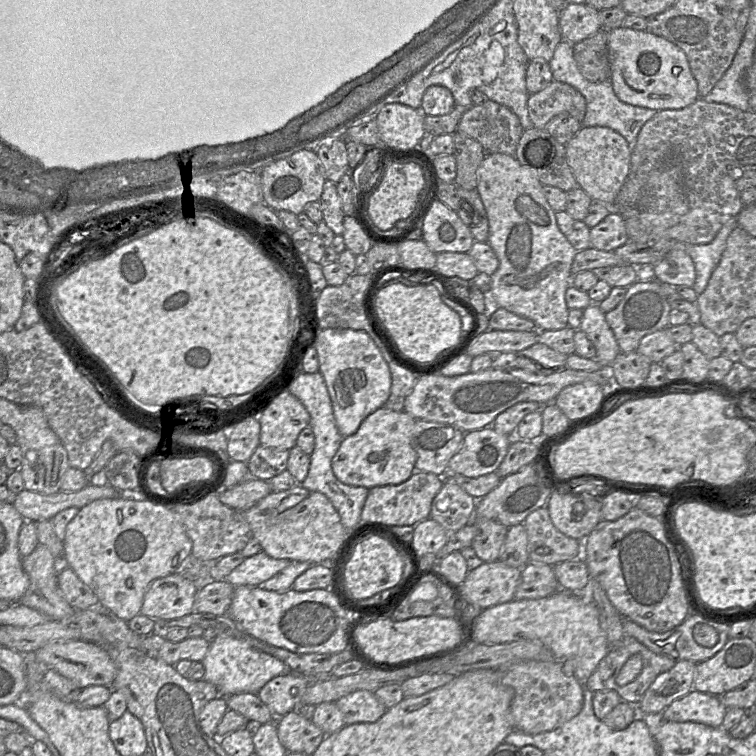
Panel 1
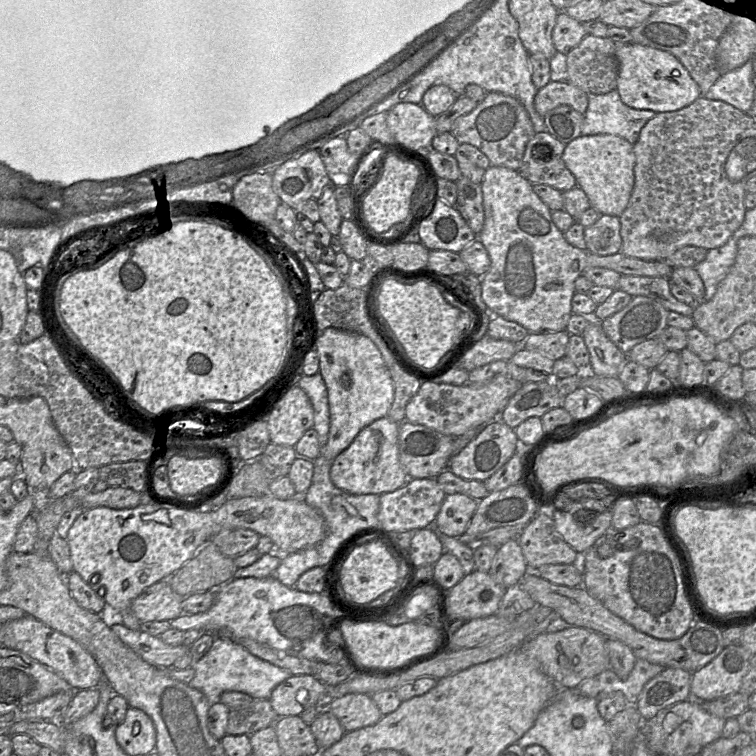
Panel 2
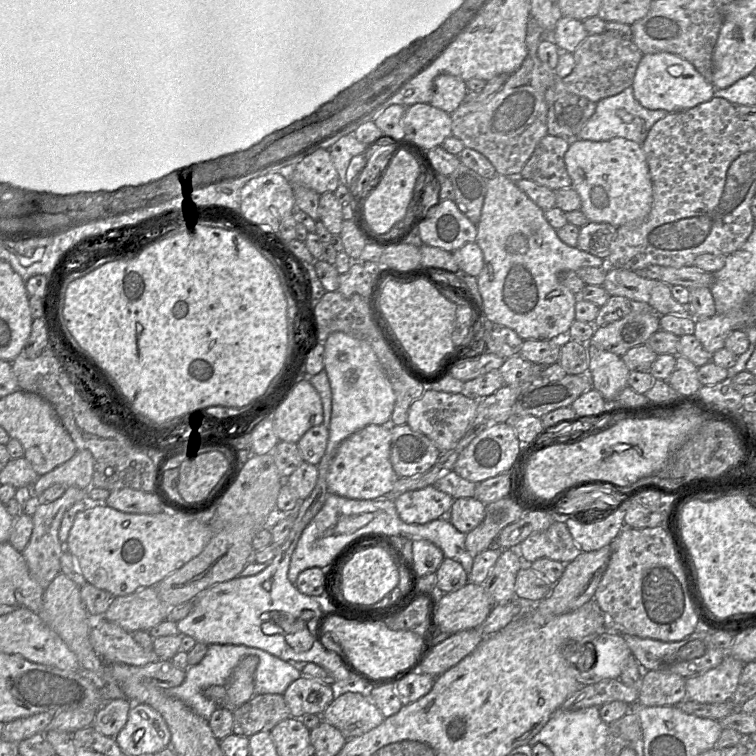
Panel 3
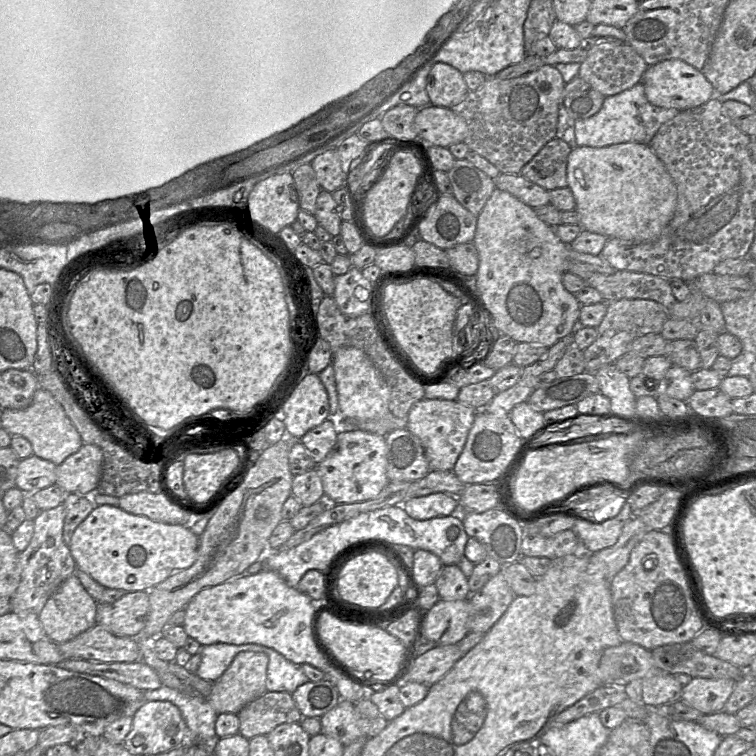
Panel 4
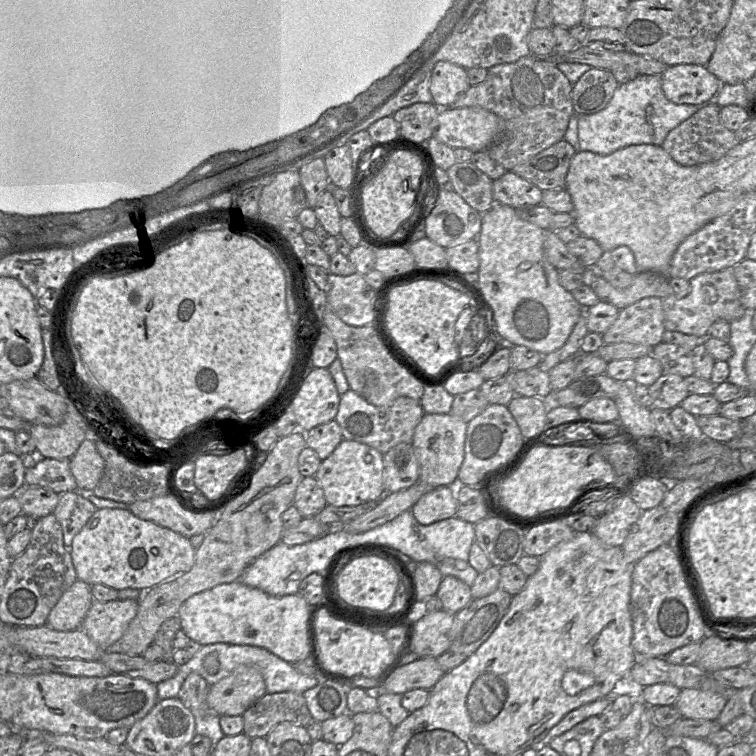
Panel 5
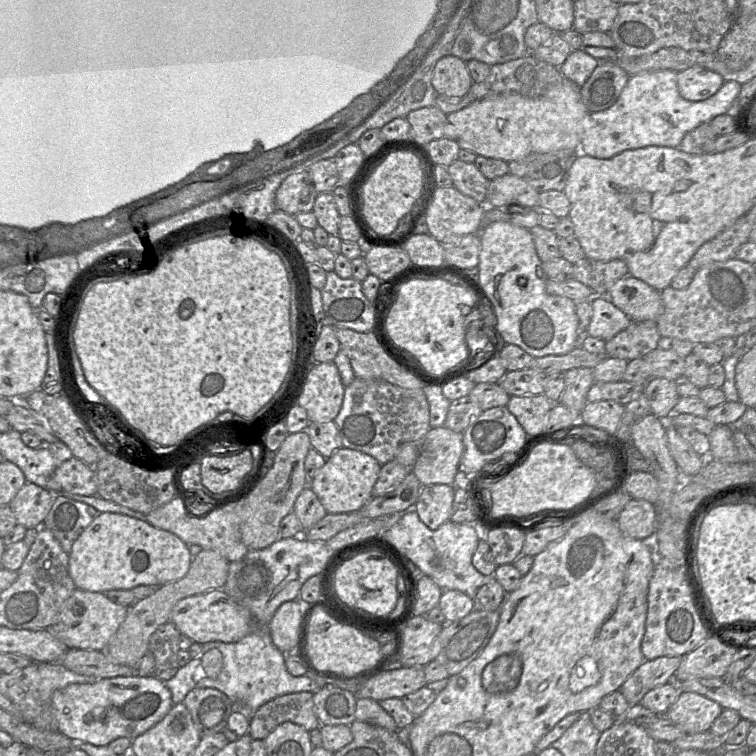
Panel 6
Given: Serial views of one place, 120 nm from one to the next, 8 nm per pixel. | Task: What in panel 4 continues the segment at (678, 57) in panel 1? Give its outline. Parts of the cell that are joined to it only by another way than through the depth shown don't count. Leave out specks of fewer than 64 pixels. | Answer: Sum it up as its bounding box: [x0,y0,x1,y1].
[641,59,714,111]

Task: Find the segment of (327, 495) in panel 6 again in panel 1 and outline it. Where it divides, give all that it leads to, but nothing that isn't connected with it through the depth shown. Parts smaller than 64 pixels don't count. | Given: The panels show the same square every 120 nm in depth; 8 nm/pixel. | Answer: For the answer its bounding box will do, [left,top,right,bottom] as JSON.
[332,407,416,489]

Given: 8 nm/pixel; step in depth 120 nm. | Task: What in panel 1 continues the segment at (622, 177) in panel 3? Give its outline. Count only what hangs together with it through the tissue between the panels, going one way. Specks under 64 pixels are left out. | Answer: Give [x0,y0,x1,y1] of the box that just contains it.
[565,126,632,208]

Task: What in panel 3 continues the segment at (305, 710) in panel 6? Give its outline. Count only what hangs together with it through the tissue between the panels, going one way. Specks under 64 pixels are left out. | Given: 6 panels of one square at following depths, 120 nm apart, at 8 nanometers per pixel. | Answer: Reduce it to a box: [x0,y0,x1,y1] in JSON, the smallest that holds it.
[233,694,291,737]

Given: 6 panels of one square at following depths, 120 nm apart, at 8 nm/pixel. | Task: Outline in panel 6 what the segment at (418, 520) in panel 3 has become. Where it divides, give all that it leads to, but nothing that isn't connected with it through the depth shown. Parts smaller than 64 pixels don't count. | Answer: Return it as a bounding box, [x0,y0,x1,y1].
[415,485,455,530]

